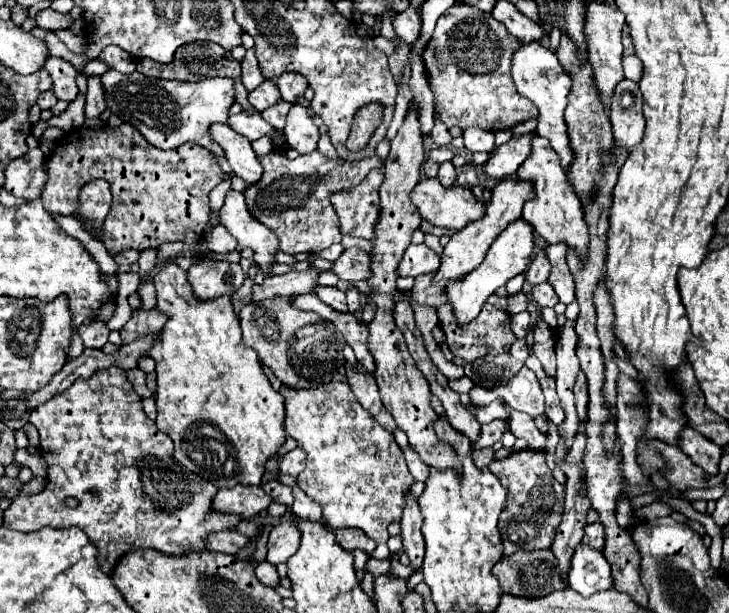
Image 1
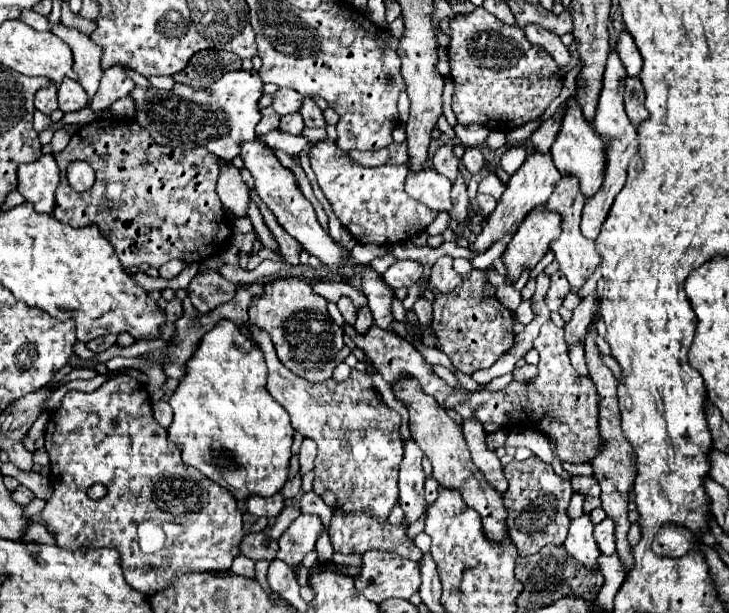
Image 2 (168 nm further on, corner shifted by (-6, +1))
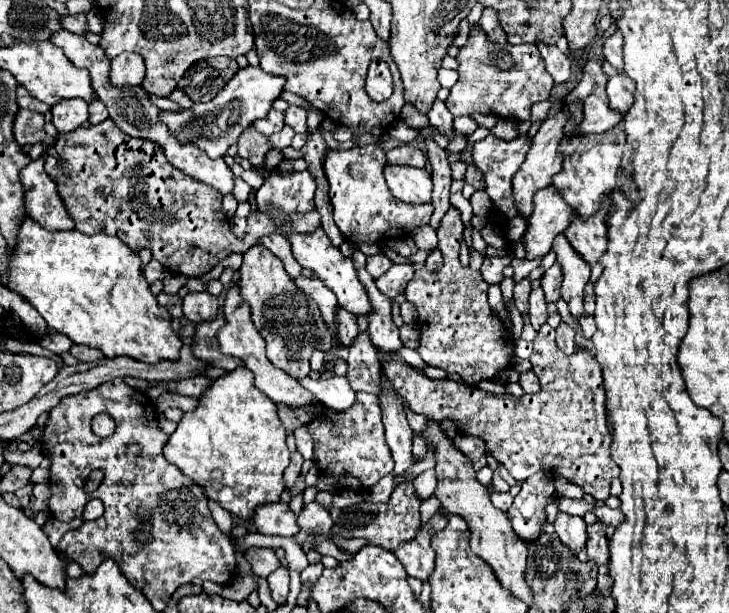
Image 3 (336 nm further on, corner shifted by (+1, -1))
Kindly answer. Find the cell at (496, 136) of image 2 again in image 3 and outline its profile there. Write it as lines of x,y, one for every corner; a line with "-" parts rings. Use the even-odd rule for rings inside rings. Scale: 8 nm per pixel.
498,119
498,123
490,129
490,133
492,133
494,137
498,137
498,139
510,141
510,139
516,139
516,137
518,137
516,125
518,125
516,121
510,121
510,119

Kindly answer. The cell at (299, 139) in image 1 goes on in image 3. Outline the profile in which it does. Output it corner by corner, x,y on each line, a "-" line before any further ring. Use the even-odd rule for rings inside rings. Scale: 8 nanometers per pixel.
364,145
352,149
328,149
322,161
326,179
330,183
330,201
334,207
334,221
352,243
378,243
380,239
394,239
410,235
416,227
428,225
432,205
406,205
390,195
384,181
384,151
380,145

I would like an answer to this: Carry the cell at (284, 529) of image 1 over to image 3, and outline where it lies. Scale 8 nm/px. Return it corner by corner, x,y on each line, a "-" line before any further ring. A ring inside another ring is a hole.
312,501
310,505
306,505
300,515
298,515
298,535
294,535
296,543
298,545
304,545
306,539
312,535
312,533
322,533
322,535
330,535
330,527
332,527
332,519
330,519
330,513
326,507
322,507
320,503

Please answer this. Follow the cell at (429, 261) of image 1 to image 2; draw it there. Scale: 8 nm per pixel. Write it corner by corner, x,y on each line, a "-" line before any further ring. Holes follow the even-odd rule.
399,261
395,263
393,267
389,267
385,273
383,273
383,281
393,287
393,289
399,289
399,287
411,287
413,283
417,283
419,279
423,277
423,265
419,261

